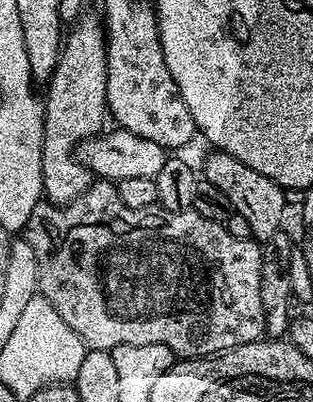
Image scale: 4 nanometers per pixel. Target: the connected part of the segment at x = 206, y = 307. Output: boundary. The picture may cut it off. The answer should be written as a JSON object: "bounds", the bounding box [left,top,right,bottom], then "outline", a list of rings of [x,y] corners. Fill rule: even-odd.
{"bounds":[26,181,265,360],"outline":[[[94,181],[79,197],[71,199],[66,204],[57,205],[51,201],[41,201],[30,213],[26,238],[34,249],[39,294],[43,295],[46,301],[50,301],[50,305],[54,305],[58,317],[62,317],[62,321],[66,321],[66,325],[70,325],[73,333],[91,350],[111,351],[123,343],[126,345],[161,343],[170,348],[173,356],[181,360],[198,359],[231,351],[233,347],[240,347],[243,343],[257,342],[265,334],[262,305],[264,253],[261,244],[253,238],[234,237],[234,233],[226,230],[223,223],[210,221],[197,211],[191,209],[167,211],[159,205],[146,209],[132,209],[130,205],[126,205],[126,201],[122,201],[115,182]]]}

